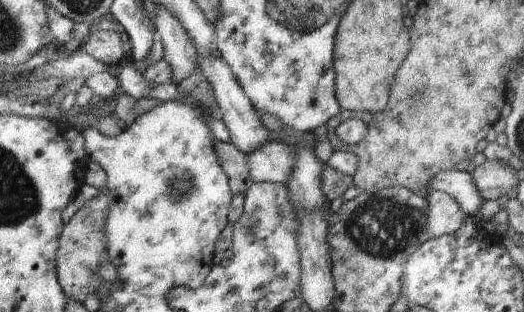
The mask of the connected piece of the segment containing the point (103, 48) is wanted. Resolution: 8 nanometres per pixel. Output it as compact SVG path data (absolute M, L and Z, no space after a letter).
M94 29L84 42L82 49L107 65L117 65L124 58L124 52L126 52L122 38L115 30L98 31Z

